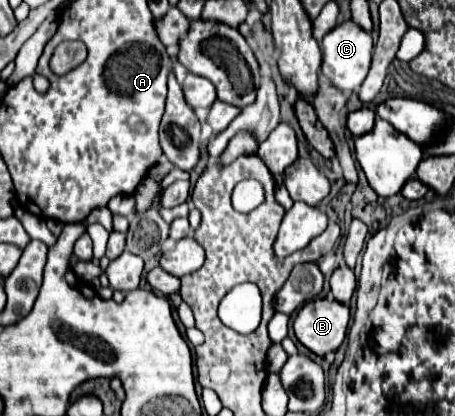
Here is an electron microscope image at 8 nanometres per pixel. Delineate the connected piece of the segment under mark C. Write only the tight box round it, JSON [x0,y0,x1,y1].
[322,21,372,93]

